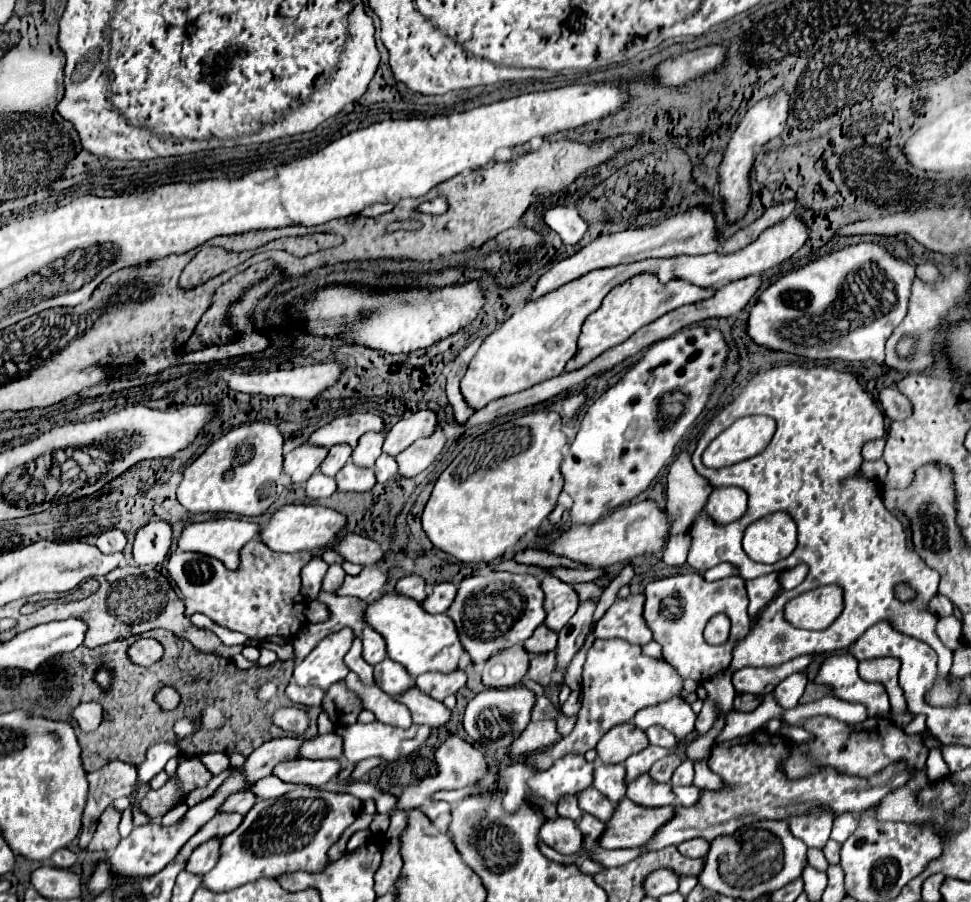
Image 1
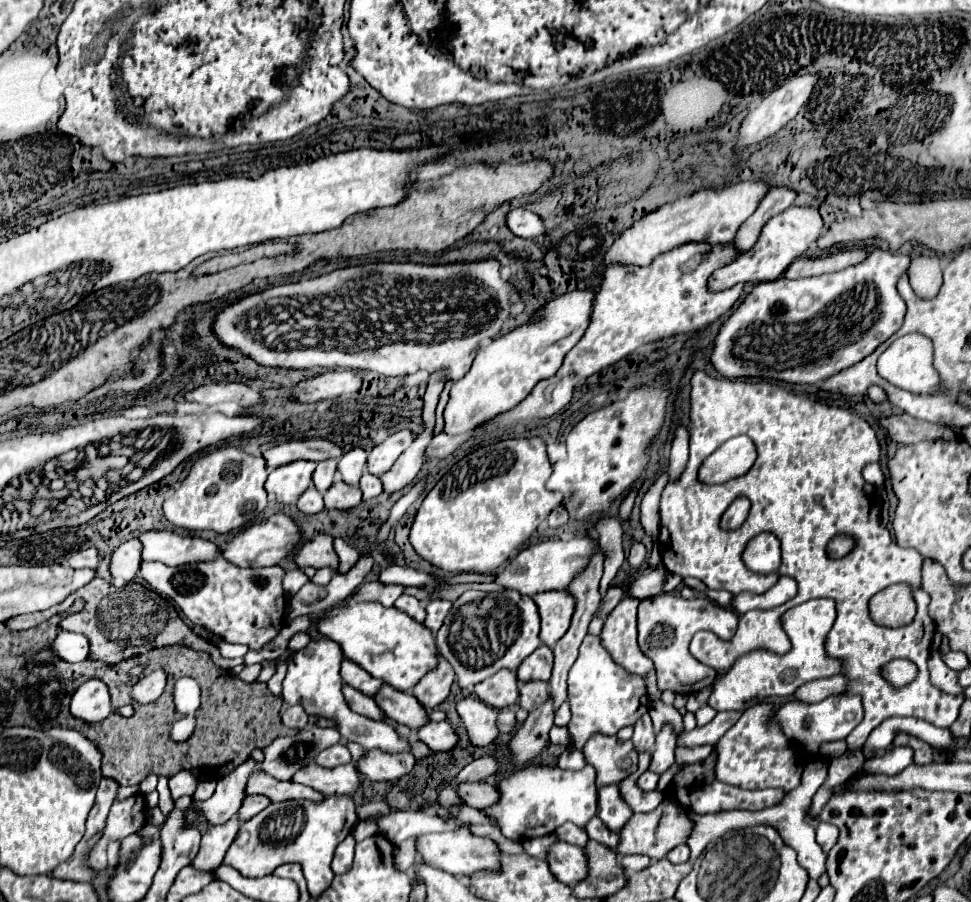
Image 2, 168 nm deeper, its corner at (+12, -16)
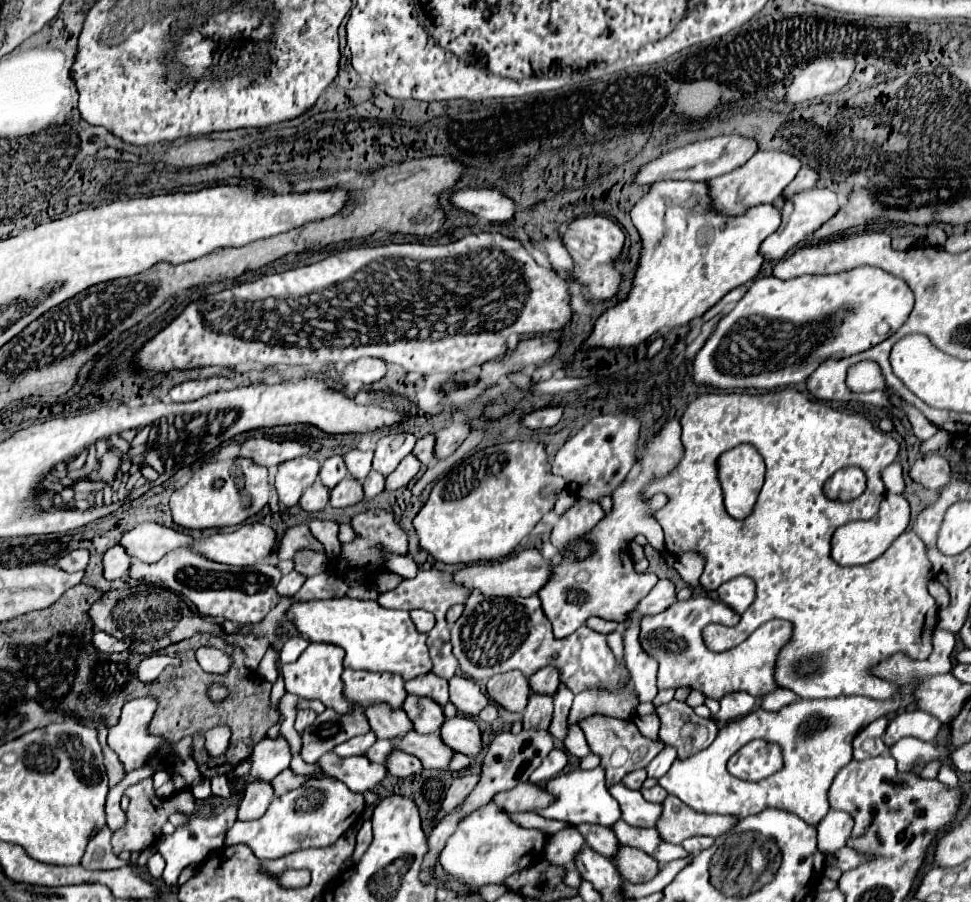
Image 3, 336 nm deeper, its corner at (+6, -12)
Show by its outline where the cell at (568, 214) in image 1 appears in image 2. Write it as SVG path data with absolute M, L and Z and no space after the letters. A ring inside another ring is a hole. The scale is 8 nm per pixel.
M524 208L512 210L508 214L508 228L520 238L538 238L546 234L544 220L538 214Z

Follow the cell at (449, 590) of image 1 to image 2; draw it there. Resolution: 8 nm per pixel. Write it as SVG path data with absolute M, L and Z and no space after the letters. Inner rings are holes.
M430 600L428 606L426 606L426 620L424 620L424 626L436 634L444 622L444 616L448 614L452 602L448 600Z

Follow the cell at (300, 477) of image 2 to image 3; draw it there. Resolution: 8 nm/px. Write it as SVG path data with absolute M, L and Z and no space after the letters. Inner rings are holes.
M300 456L278 466L276 492L284 506L296 506L302 492L316 480L320 470L320 460L314 456Z

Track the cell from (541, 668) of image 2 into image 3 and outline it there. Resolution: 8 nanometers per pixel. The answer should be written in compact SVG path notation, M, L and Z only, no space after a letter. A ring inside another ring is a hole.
M544 668L542 672L530 676L530 688L536 694L554 696L558 686L560 686L560 680L558 680L558 674L554 672L554 668Z

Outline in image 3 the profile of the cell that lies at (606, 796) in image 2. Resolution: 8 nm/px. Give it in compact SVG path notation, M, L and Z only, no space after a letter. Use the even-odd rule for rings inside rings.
M614 784L610 788L610 794L618 800L622 808L622 820L626 820L630 826L652 828L662 816L662 804L646 802L642 792L630 790L624 784Z

